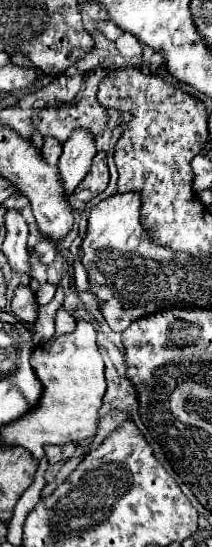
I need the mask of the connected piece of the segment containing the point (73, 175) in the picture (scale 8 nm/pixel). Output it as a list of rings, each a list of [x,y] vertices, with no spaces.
[[[77,129],[63,143],[63,155],[59,157],[57,169],[59,169],[59,181],[61,181],[65,197],[71,197],[75,187],[87,175],[87,169],[95,153],[97,153],[95,137],[83,129]]]

